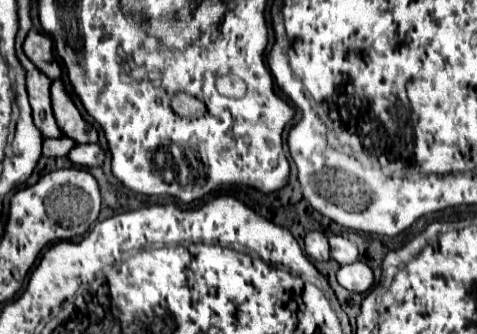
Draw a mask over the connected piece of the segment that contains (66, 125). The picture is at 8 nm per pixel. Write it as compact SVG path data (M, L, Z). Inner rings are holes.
M62 80L52 82L52 108L54 108L56 122L60 124L64 136L72 138L76 144L98 142L98 130L82 118L72 96L66 92L66 86Z

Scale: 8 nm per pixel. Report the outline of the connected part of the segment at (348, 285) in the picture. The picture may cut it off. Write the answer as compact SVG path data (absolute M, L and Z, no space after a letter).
M358 260L358 262L342 266L338 270L338 282L340 282L340 286L344 286L350 292L364 294L364 292L368 292L372 288L374 274L372 274L372 268L368 264Z

